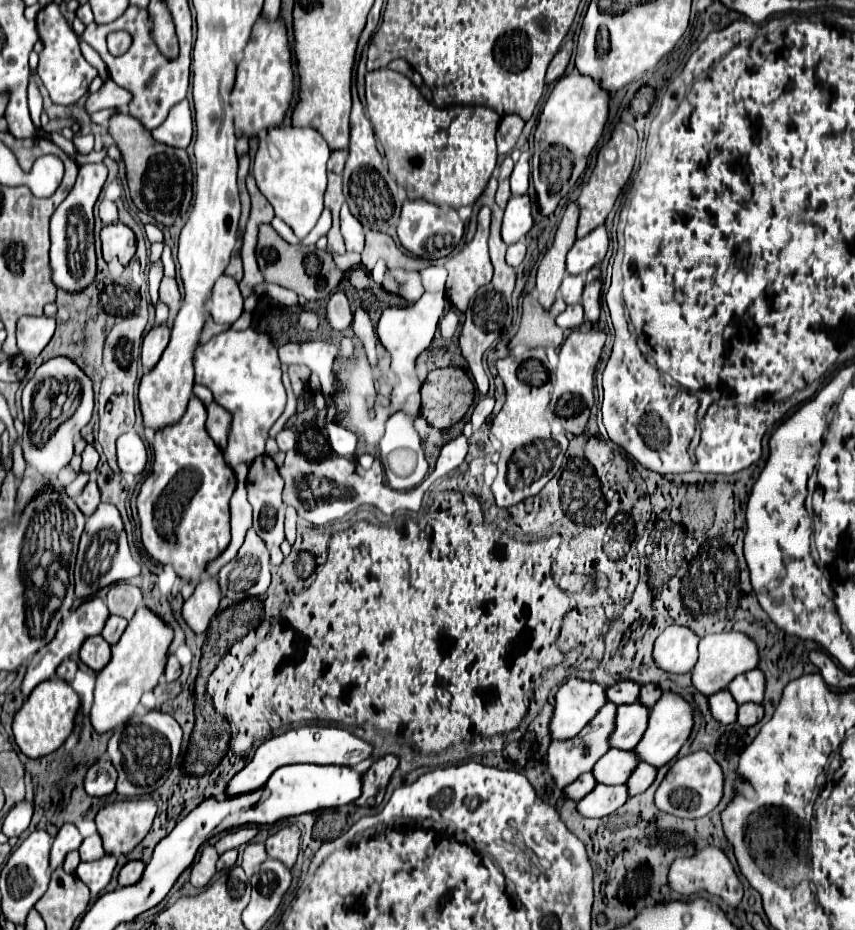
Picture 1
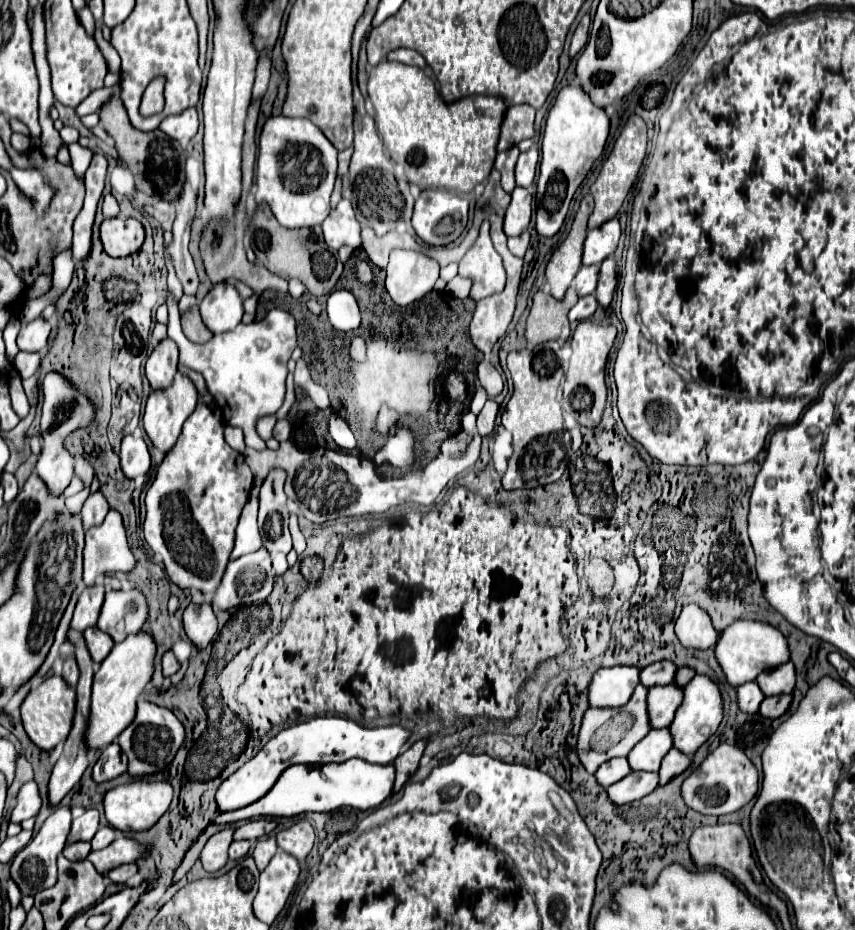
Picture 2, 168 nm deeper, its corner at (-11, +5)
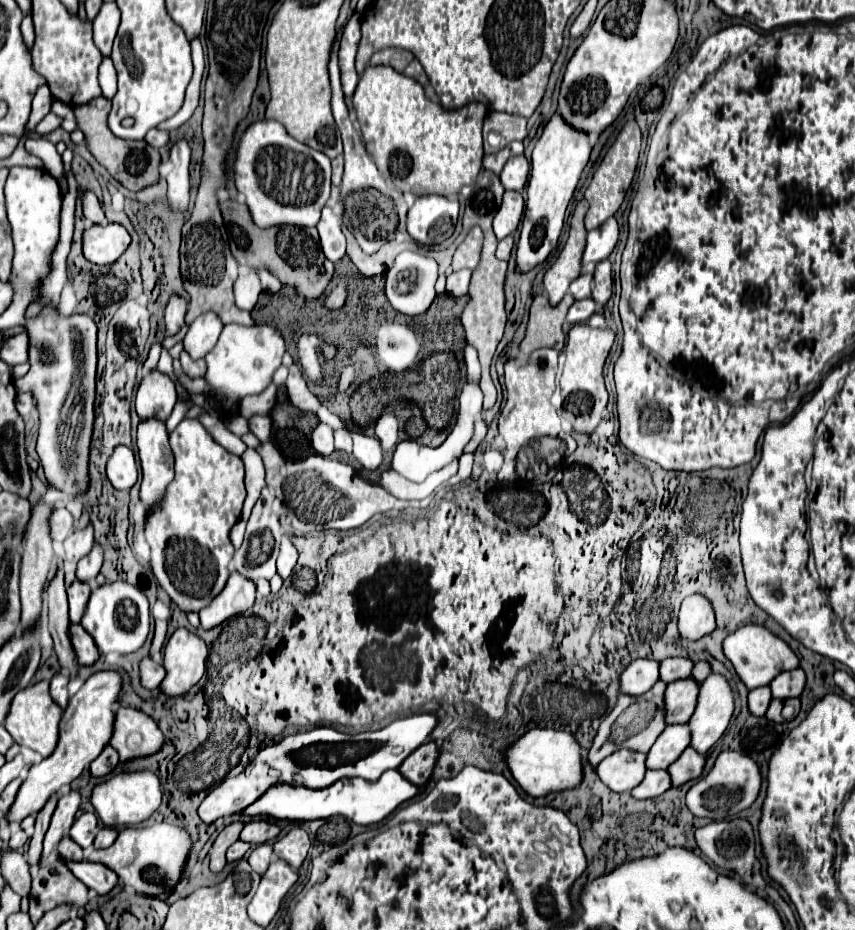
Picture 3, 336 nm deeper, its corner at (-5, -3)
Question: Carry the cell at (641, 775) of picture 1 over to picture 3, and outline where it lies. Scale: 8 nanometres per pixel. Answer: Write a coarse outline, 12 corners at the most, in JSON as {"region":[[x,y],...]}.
{"region":[[687,748],[669,768],[671,784],[697,778],[705,756]]}

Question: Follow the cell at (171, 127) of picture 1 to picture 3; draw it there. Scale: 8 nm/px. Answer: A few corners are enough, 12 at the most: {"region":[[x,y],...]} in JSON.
{"region":[[153,130],[145,136],[151,146],[171,144],[169,130]]}

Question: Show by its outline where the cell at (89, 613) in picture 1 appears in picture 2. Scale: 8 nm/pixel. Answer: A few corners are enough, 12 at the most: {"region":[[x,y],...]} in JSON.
{"region":[[85,588],[75,606],[71,628],[95,626],[105,588]]}

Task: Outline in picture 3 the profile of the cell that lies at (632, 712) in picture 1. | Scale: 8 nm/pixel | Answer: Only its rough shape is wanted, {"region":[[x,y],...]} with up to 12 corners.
{"region":[[693,678],[667,684],[665,722],[685,724],[697,704]]}

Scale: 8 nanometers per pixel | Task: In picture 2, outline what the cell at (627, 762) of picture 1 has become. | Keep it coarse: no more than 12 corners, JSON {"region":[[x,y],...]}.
{"region":[[669,728],[651,730],[627,756],[633,770],[657,772],[673,748]]}

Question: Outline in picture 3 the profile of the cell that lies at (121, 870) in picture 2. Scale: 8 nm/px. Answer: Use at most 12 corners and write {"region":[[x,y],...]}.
{"region":[[83,860],[67,866],[87,888],[109,894],[119,882],[103,864]]}

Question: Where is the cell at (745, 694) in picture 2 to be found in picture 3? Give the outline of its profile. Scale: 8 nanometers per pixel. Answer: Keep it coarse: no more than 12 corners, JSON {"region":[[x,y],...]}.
{"region":[[767,686],[749,692],[749,712],[765,716],[771,702]]}

